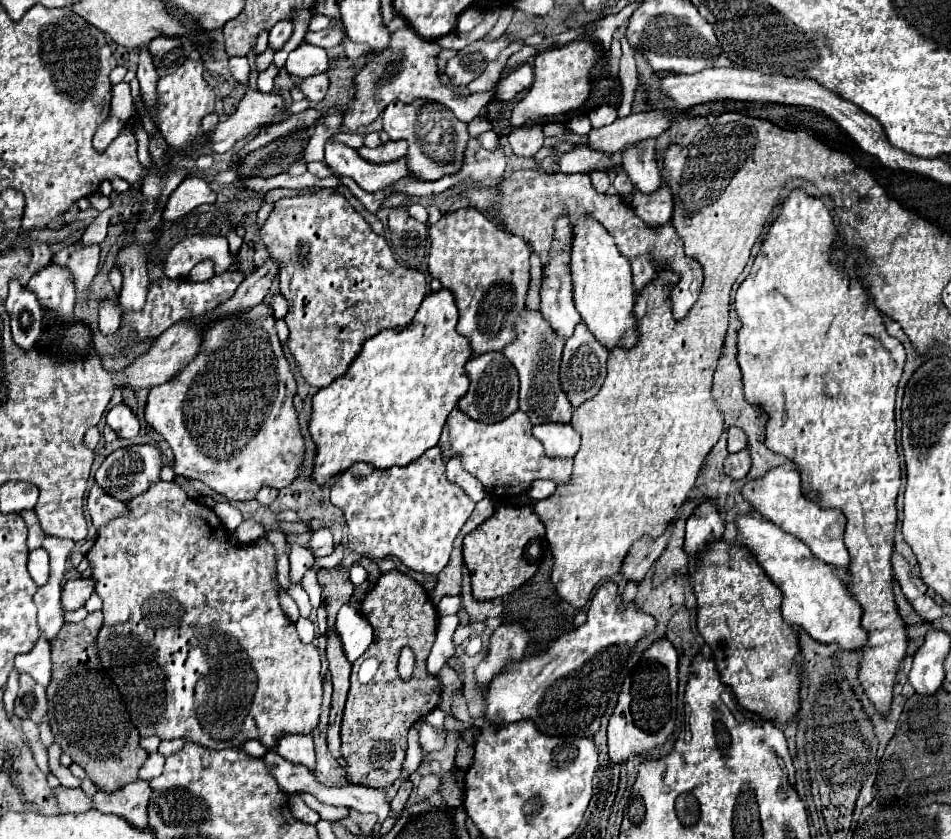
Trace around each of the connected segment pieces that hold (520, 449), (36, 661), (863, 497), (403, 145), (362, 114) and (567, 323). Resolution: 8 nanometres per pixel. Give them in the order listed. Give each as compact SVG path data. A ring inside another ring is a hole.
M454 408L448 416L450 434L450 458L458 458L460 464L476 476L484 490L492 496L516 496L530 488L536 478L550 478L556 484L566 482L572 474L572 460L562 462L558 458L544 456L542 444L532 436L530 418L518 410L502 422L482 424L468 418L460 408Z
M40 638L30 654L22 654L16 658L16 670L20 674L30 674L38 684L48 686L50 684L50 646L46 646L46 640Z
M794 190L788 200L782 206L782 214L772 222L772 228L768 230L768 236L762 242L760 254L754 258L752 270L746 276L746 280L740 284L740 288L736 290L736 300L734 300L734 312L740 320L740 328L738 328L738 366L742 372L742 388L744 388L744 398L746 402L754 404L760 408L760 416L764 420L764 430L766 430L766 446L776 452L786 456L798 470L800 478L802 478L802 490L804 496L808 500L818 502L824 508L836 508L846 516L846 534L844 534L844 542L846 542L846 550L850 554L850 564L848 564L848 580L846 580L846 588L852 594L852 598L862 606L862 628L866 630L868 638L866 644L860 650L854 650L852 654L860 656L858 662L858 682L864 688L868 700L874 704L874 708L886 716L890 712L892 706L892 688L896 686L896 676L900 670L900 664L904 662L906 656L906 648L908 648L908 626L904 622L904 618L898 612L898 604L894 598L894 572L892 572L892 550L894 550L894 530L896 530L896 496L900 490L900 460L898 460L898 450L896 450L896 424L894 424L894 394L896 394L896 386L898 380L902 376L902 366L904 366L904 346L900 340L892 338L886 334L884 328L884 320L882 320L882 312L874 306L874 302L868 298L866 290L862 288L862 284L858 282L856 276L844 276L842 272L838 272L834 268L834 264L830 262L828 254L832 250L832 242L834 242L834 224L832 218L826 210L826 206L808 196L804 190Z
M388 140L376 148L368 148L368 146L362 146L358 150L358 154L368 160L368 162L374 162L374 164L382 164L382 162L394 162L402 156L406 156L408 152L408 142L406 140Z
M398 30L398 32L392 34L390 40L392 42L382 52L382 58L378 58L378 62L374 62L374 66L364 66L364 70L354 78L354 84L356 84L354 100L344 112L344 124L346 124L348 130L356 130L358 126L374 122L378 118L378 114L394 100L414 102L418 98L426 98L426 100L434 100L438 104L444 104L460 120L470 122L480 114L482 106L486 106L490 102L490 98L496 96L498 100L512 100L518 92L530 88L532 80L534 80L532 68L528 64L522 64L522 66L514 68L506 78L502 78L498 82L498 86L490 92L456 96L448 88L444 88L438 80L438 68L436 68L436 54L440 52L438 44L430 44L428 40L418 36L414 30Z
M560 218L556 222L556 234L554 234L556 238L554 238L552 260L550 260L550 264L544 270L544 282L542 282L542 292L540 292L540 296L542 296L540 312L548 320L552 332L558 338L562 338L562 340L568 340L570 334L574 332L574 326L580 322L578 312L576 312L574 302L572 302L572 280L570 280L570 272L566 268L566 264L568 264L566 258L570 258L570 240L568 240L568 236L572 236L572 234L568 234L568 230L570 230L570 222L566 222L566 218Z

